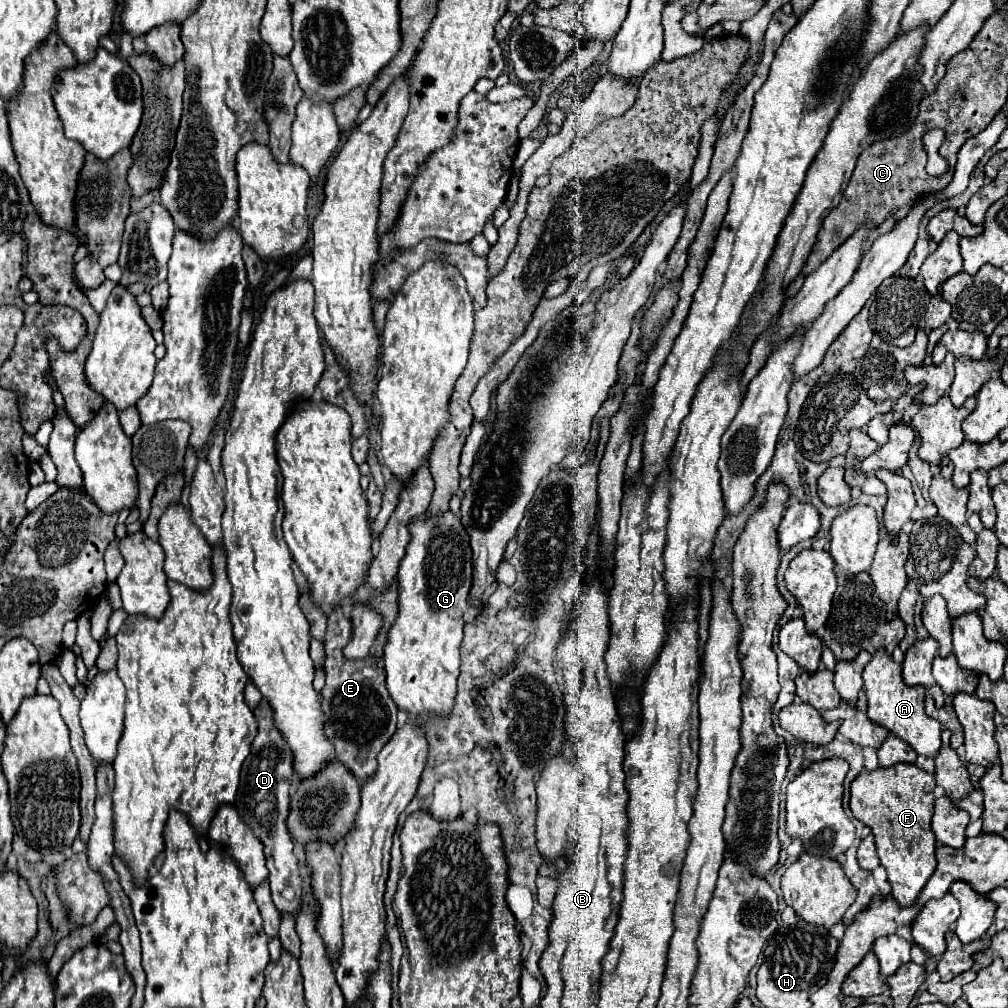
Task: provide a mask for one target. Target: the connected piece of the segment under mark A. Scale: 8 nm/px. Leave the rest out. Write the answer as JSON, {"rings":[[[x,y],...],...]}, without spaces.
{"rings":[[[879,649],[863,669],[863,687],[869,699],[867,715],[881,723],[893,735],[907,741],[919,755],[935,757],[941,747],[941,725],[925,713],[925,687],[909,687],[903,681],[901,665],[897,665],[885,649]]]}

